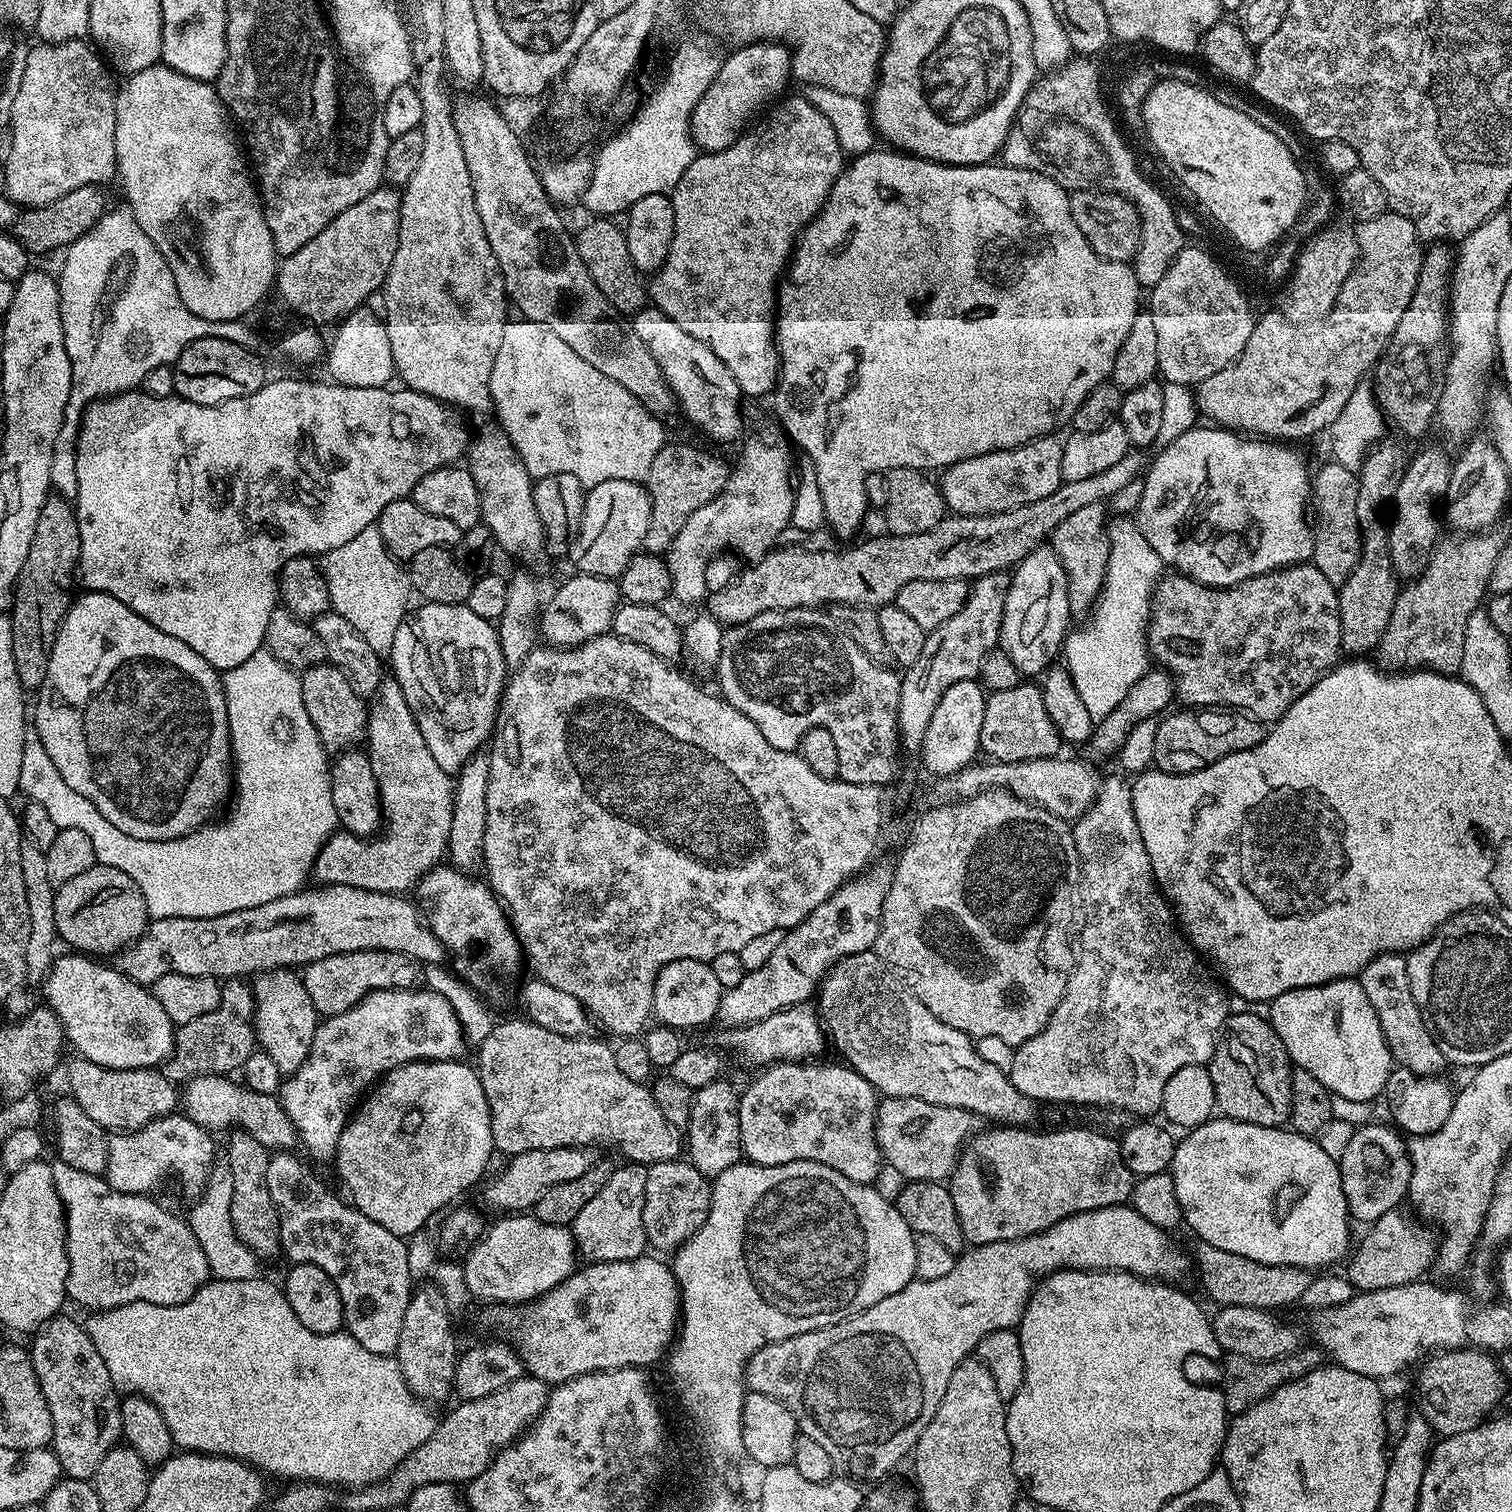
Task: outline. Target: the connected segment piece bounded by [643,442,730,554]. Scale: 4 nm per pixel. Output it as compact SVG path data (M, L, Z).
M665 443L663 450L654 458L646 481L652 509L650 526L646 526L643 551L667 553L674 538L678 538L678 530L686 526L690 514L694 514L694 510L702 510L702 506L719 496L726 486L729 471L729 465L724 465L712 452L703 452L692 444Z

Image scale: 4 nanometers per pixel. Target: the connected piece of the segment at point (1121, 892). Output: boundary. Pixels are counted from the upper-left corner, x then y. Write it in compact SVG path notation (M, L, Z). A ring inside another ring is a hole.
M1123 775L1120 776L1112 776L1109 780L1107 777L1096 791L1094 803L1071 825L1078 865L1080 864L1078 904L1079 907L1080 904L1084 907L1084 929L1080 932L1080 944L1078 940L1078 959L1072 965L1064 996L1058 1002L1046 1026L1041 1032L1034 1034L1034 1038L1030 1038L1025 1044L1016 1048L1014 1066L1010 1075L1012 1085L1023 1096L1029 1096L1037 1102L1049 1100L1052 1104L1105 1104L1108 1108L1121 1108L1124 1112L1133 1112L1136 1115L1133 1117L1136 1118L1148 1118L1151 1117L1148 1116L1151 1112L1154 1114L1160 1112L1162 1090L1166 1090L1166 1082L1170 1082L1171 1076L1176 1071L1182 1070L1182 1066L1207 1065L1212 1059L1216 1043L1220 1041L1220 1033L1224 1031L1224 1024L1230 1015L1230 1007L1228 1008L1228 1000L1224 997L1225 989L1221 981L1209 971L1205 961L1188 943L1183 931L1178 927L1178 921L1164 893L1160 891L1160 885L1156 883L1150 866L1150 854L1146 854L1146 846L1142 846L1142 834L1134 818L1132 785L1127 779L1123 780L1125 779Z

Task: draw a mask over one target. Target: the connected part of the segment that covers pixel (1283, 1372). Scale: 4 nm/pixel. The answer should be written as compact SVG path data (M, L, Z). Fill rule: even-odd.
M1301 1347L1289 1356L1280 1356L1276 1360L1251 1360L1241 1356L1225 1355L1223 1357L1224 1369L1221 1372L1216 1369L1217 1361L1213 1357L1194 1354L1190 1358L1186 1358L1184 1373L1190 1382L1207 1385L1216 1382L1220 1376L1218 1387L1224 1393L1224 1400L1228 1403L1228 1411L1232 1414L1239 1414L1245 1412L1250 1405L1266 1398L1274 1390L1278 1390L1278 1386L1291 1380L1301 1380L1306 1374L1321 1367L1326 1360L1325 1353L1319 1347L1311 1347Z

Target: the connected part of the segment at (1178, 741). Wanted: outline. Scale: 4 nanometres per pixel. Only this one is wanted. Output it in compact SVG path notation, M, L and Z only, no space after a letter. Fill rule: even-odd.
M1204 706L1199 710L1180 711L1184 712L1165 715L1156 724L1152 759L1155 767L1162 772L1197 772L1199 768L1206 768L1230 754L1258 746L1266 735L1265 721L1257 720L1243 710Z

